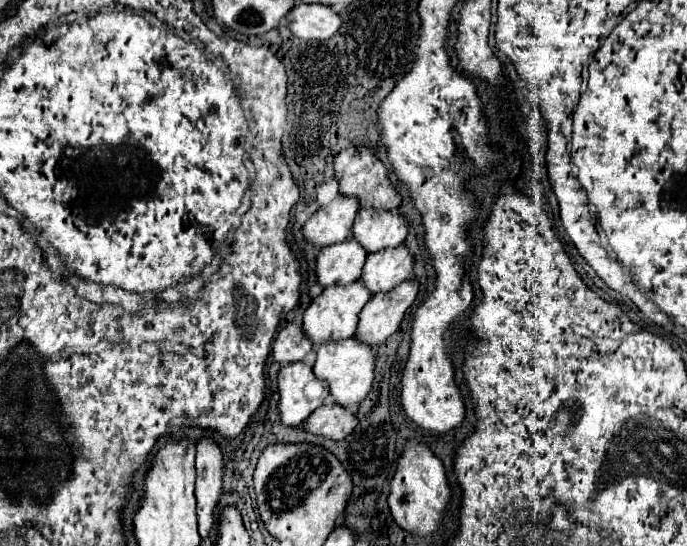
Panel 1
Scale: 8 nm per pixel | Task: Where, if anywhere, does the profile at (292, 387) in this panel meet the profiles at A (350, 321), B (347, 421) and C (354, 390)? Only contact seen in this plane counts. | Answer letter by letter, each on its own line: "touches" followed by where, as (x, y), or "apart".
A: apart
B: touches (312, 412)
C: touches (321, 381)

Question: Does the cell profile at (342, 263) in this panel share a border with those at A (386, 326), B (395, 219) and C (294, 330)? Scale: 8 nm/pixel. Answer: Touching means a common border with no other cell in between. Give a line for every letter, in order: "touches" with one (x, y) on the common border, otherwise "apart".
A: apart
B: touches (359, 244)
C: apart

